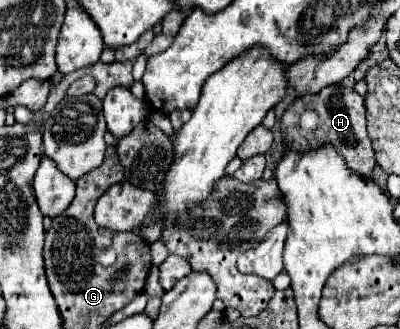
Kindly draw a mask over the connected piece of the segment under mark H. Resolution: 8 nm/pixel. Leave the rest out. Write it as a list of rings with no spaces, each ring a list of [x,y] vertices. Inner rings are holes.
[[[331,84],[317,94],[309,94],[309,96],[295,100],[283,114],[281,134],[283,134],[285,148],[297,150],[297,152],[309,152],[321,144],[333,144],[335,150],[339,152],[339,156],[345,160],[345,164],[361,178],[371,178],[373,170],[377,166],[375,152],[371,148],[371,140],[365,132],[365,100],[353,88],[345,88],[341,84]],[[343,90],[345,90],[345,96],[343,96]],[[305,110],[311,110],[319,116],[319,122],[311,134],[303,134],[299,130],[299,116]]]

